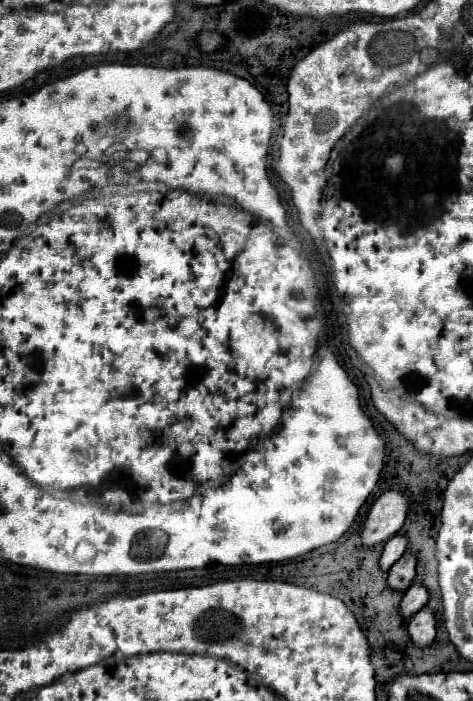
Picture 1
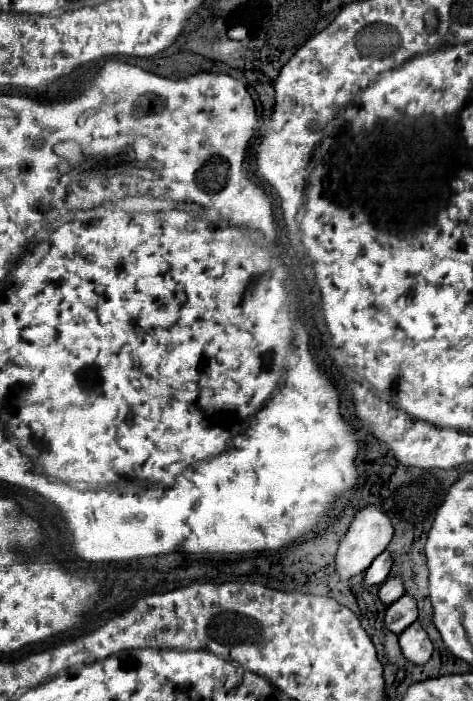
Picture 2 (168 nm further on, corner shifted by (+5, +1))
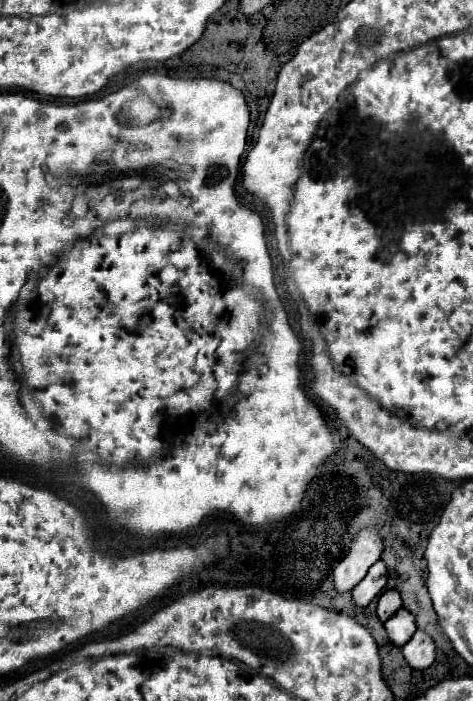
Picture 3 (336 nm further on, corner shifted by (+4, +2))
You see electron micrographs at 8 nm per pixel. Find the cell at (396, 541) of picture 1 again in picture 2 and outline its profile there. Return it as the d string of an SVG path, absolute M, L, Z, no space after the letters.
M382 552L372 564L370 568L364 572L364 578L362 578L362 584L366 588L372 588L372 586L380 586L388 574L390 574L390 568L392 568L392 558L388 552Z

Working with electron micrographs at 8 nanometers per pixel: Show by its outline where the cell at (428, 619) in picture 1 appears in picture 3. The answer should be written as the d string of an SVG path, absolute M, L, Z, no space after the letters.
M417 629L413 637L401 647L401 651L405 661L417 671L431 667L431 663L435 661L435 643L423 629Z

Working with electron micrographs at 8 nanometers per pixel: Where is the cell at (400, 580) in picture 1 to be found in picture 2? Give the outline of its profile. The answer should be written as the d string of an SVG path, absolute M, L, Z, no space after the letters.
M394 576L394 578L388 578L380 590L378 590L378 596L380 596L380 602L384 606L390 606L392 602L396 602L398 598L402 598L406 592L404 592L404 584L402 584L402 578Z

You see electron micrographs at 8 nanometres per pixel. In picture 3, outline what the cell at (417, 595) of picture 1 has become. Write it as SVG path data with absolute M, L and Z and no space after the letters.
M401 607L391 619L385 621L385 629L387 629L387 635L389 635L391 643L397 645L397 647L401 647L401 643L407 643L407 639L417 629L415 615L411 611L407 611L405 607Z

